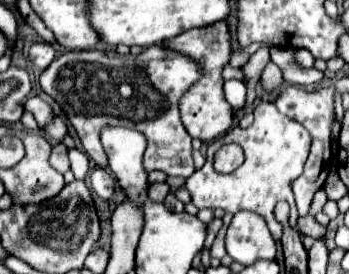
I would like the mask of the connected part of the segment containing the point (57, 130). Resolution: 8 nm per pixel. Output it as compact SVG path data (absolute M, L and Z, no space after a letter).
M55 117L55 121L46 127L46 136L57 143L62 143L63 138L68 133L67 122L61 117Z

